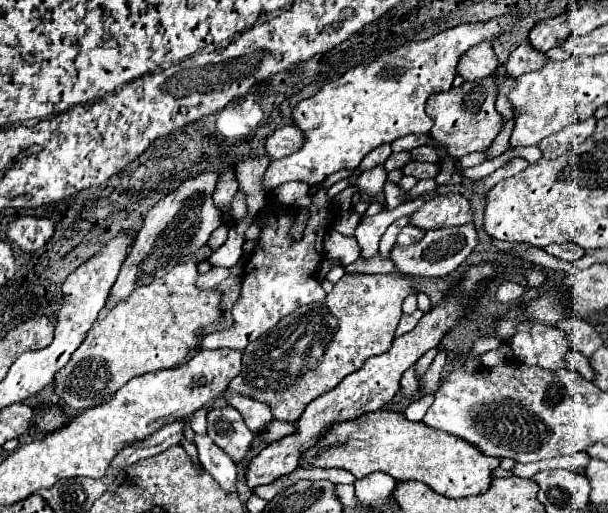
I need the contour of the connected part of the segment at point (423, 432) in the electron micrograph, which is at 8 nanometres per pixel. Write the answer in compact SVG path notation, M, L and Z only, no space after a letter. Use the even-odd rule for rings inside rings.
M373 411L365 413L353 421L345 421L333 425L333 429L313 447L309 449L299 465L301 467L337 467L351 471L357 479L363 479L369 473L383 471L391 477L399 479L417 479L429 485L433 491L447 495L447 497L467 497L467 495L481 495L481 491L489 489L493 481L493 471L499 467L501 457L487 457L485 453L477 451L473 443L465 443L455 435L447 435L437 431L423 421L409 421L403 413L393 411ZM331 445L313 465L307 465L307 457L313 455L319 447Z

